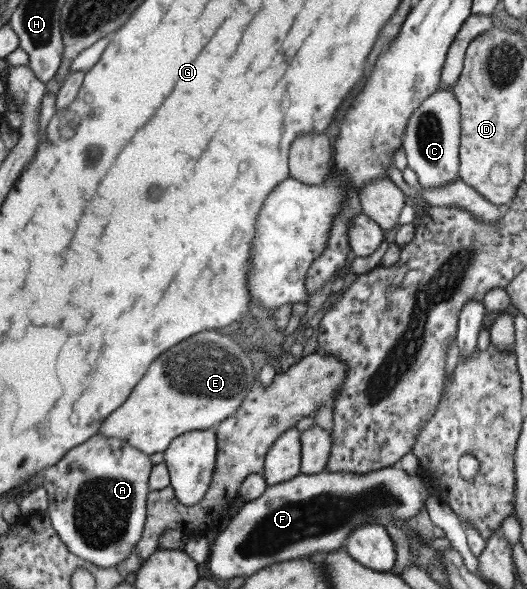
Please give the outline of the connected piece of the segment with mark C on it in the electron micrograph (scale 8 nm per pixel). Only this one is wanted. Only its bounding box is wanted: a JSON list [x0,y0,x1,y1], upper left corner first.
[401,87,460,188]

